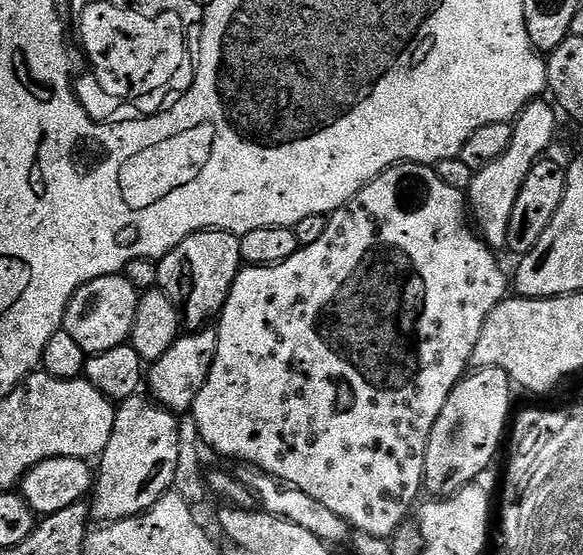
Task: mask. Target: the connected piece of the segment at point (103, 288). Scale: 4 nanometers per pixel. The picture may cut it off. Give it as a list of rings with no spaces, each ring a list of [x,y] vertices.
[[[114,275],[95,279],[73,292],[73,298],[69,300],[69,306],[65,312],[63,322],[64,332],[69,333],[71,339],[75,339],[75,343],[79,343],[79,347],[83,347],[83,351],[87,355],[111,351],[111,347],[119,347],[120,345],[126,344],[133,336],[133,324],[135,323],[138,296],[139,289],[136,289],[125,278],[125,275]]]

